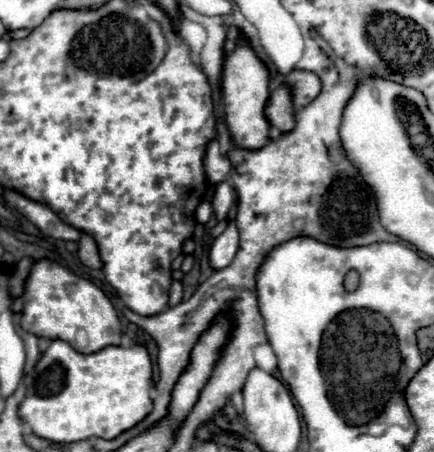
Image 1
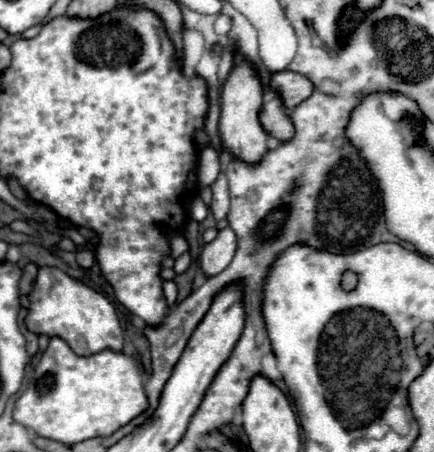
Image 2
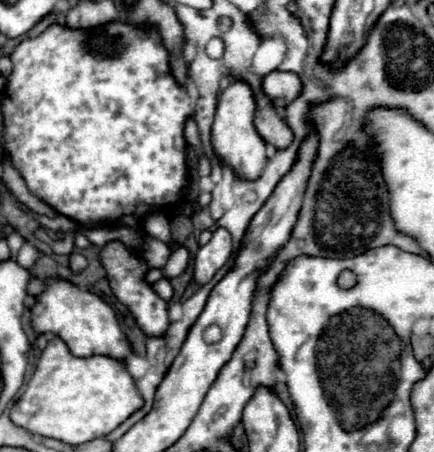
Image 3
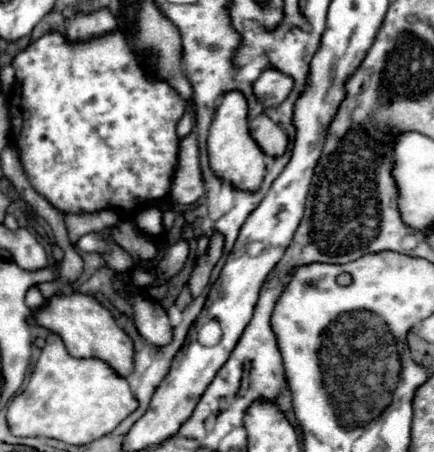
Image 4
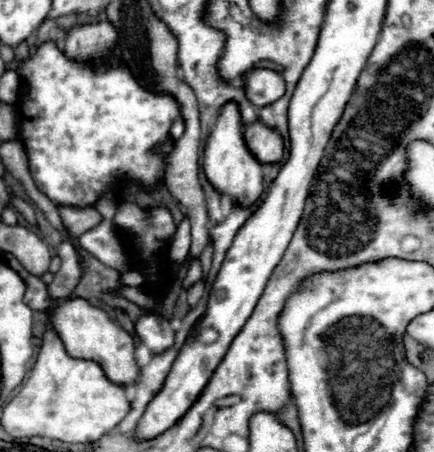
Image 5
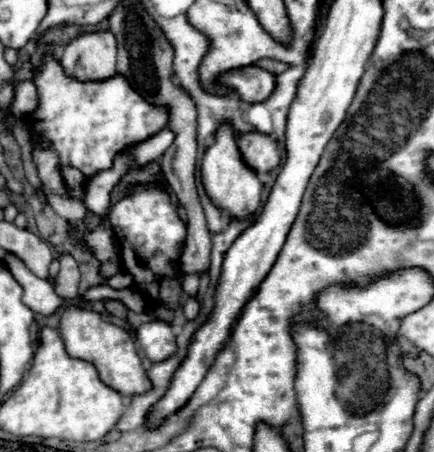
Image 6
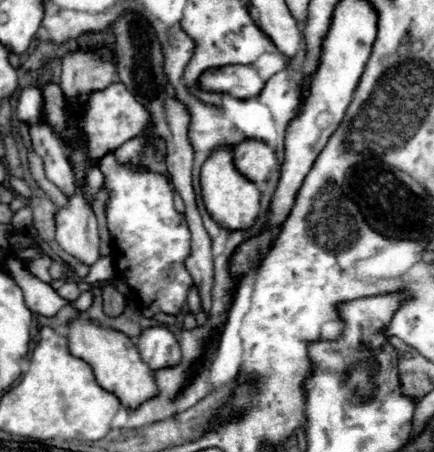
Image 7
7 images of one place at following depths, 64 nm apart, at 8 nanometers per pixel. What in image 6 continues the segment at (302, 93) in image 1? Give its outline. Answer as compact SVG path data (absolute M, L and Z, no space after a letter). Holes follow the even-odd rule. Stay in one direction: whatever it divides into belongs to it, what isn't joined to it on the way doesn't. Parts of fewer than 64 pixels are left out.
M258 66L240 68L236 72L228 72L222 80L226 86L232 86L238 96L248 104L258 104L268 100L276 90L276 76Z

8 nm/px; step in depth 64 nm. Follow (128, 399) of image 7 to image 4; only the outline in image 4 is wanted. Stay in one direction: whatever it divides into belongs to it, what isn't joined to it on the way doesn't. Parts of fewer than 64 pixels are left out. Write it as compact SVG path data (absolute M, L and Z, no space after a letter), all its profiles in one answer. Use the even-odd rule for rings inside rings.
M60 292L42 304L42 308L34 312L34 318L38 326L58 334L74 358L100 358L108 362L120 376L128 376L128 372L132 370L134 360L132 340L122 328L118 328L110 310L102 306L96 298L80 292L70 294Z

